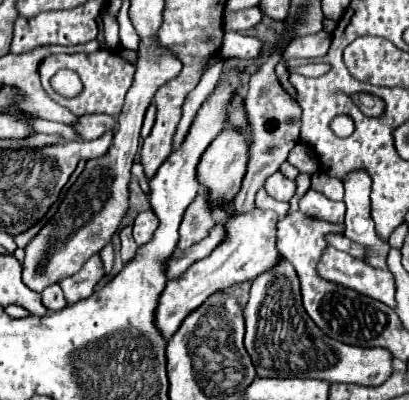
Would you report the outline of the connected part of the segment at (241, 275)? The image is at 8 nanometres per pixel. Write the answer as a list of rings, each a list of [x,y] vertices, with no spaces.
[[[226,201],[226,205],[222,205],[222,211],[228,215],[224,223],[226,237],[222,245],[218,245],[206,259],[196,261],[180,279],[168,281],[164,293],[160,295],[160,303],[156,309],[156,325],[166,339],[170,339],[178,331],[178,325],[182,325],[182,321],[194,309],[198,309],[198,305],[202,305],[202,301],[206,301],[210,295],[224,291],[234,283],[256,279],[260,273],[272,269],[280,259],[280,253],[276,249],[276,223],[278,223],[276,213],[262,209],[254,209],[250,213],[234,213],[232,201]]]

